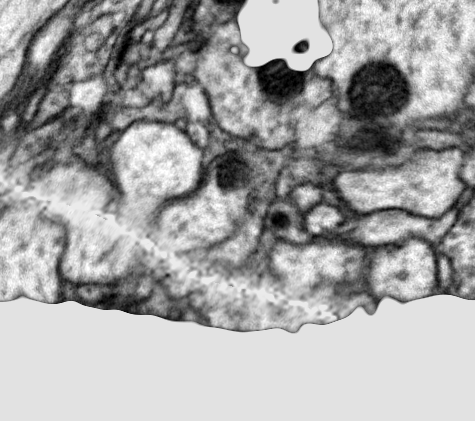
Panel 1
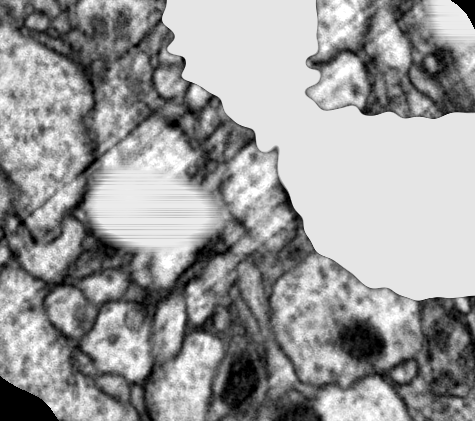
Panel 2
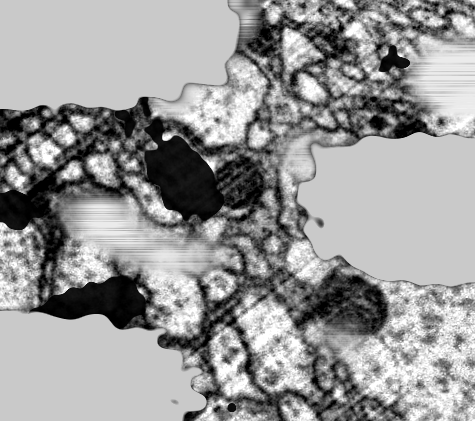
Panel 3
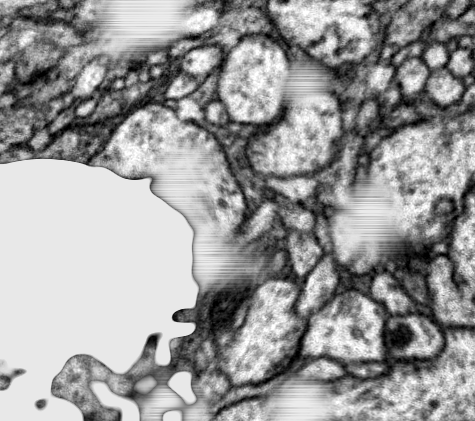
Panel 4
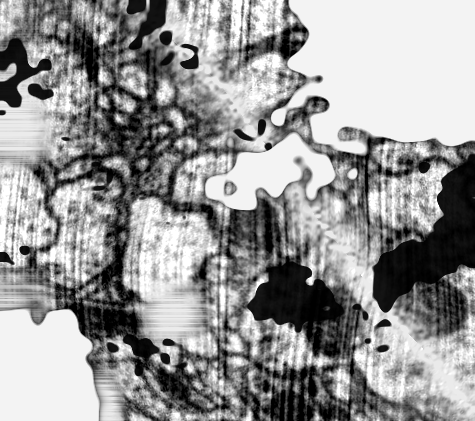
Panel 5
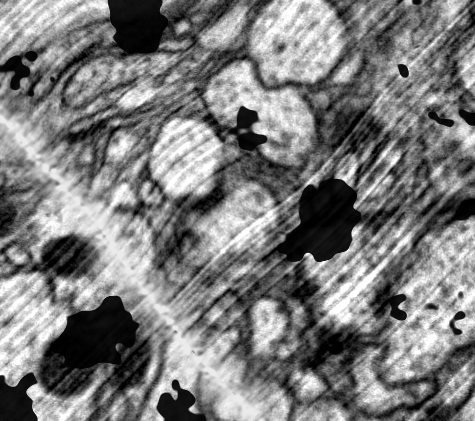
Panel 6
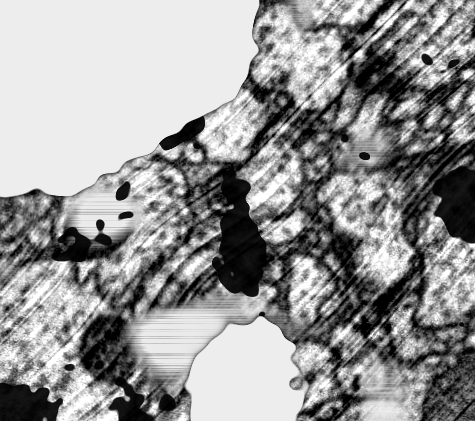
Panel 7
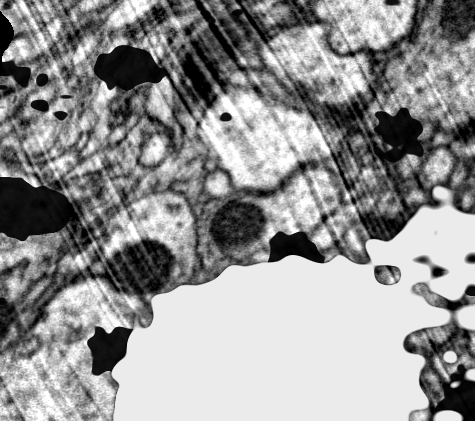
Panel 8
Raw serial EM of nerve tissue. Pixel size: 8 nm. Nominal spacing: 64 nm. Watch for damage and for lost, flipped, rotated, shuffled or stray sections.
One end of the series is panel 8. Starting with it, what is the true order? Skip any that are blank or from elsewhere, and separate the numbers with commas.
8, 3, 5, 1, 7, 6, 2, 4

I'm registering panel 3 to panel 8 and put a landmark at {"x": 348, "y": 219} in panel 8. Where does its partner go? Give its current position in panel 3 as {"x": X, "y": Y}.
{"x": 134, "y": 191}

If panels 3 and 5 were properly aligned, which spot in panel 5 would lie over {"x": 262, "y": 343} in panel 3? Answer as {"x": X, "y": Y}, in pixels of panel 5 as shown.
{"x": 413, "y": 189}

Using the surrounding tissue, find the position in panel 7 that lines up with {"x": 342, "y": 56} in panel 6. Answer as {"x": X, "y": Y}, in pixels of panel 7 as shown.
{"x": 380, "y": 2}

